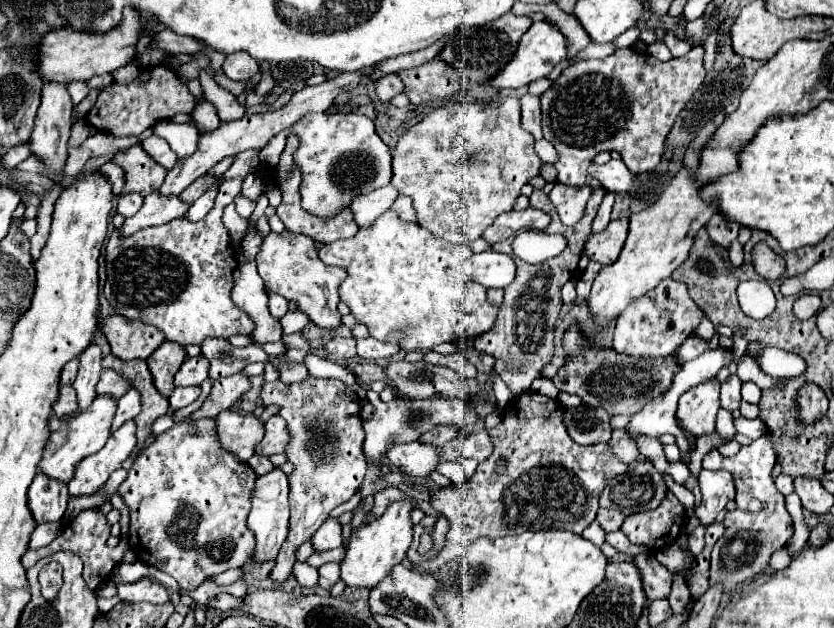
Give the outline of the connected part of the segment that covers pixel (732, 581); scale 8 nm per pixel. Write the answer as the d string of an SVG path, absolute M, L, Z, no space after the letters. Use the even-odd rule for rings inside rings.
M763 434L761 438L753 440L751 446L745 446L739 450L739 454L727 458L721 456L717 450L711 450L703 458L705 470L719 470L725 468L735 476L737 486L737 508L733 512L727 512L723 524L725 534L719 538L719 542L713 548L713 560L711 560L711 584L721 582L725 586L725 592L735 588L739 582L745 582L747 578L753 578L755 574L763 572L769 564L769 558L775 550L787 546L787 542L793 536L793 518L789 516L785 508L783 494L775 488L771 472L775 466L775 452L773 444L769 440L769 434ZM745 544L753 546L753 550L745 550Z

